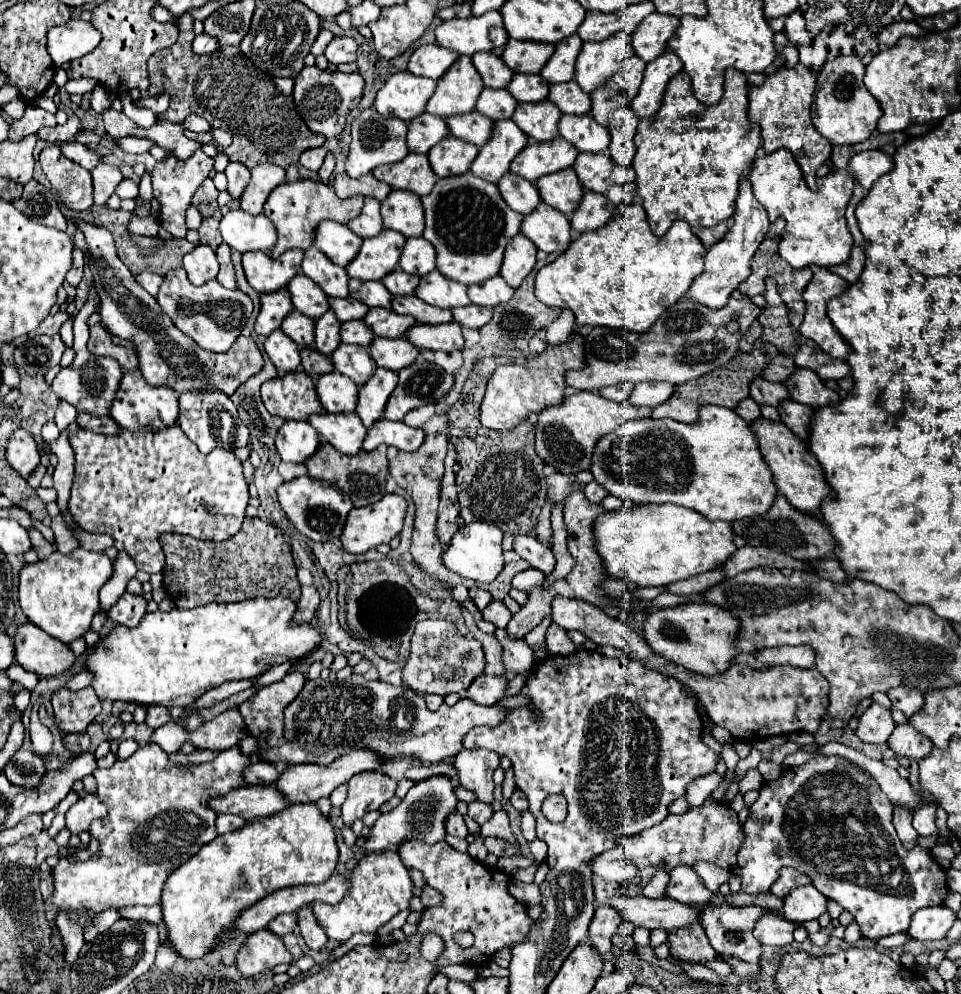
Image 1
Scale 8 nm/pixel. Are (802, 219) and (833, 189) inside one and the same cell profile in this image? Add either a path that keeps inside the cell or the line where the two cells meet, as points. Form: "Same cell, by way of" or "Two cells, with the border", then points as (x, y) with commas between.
Same cell, by way of (820, 212)

